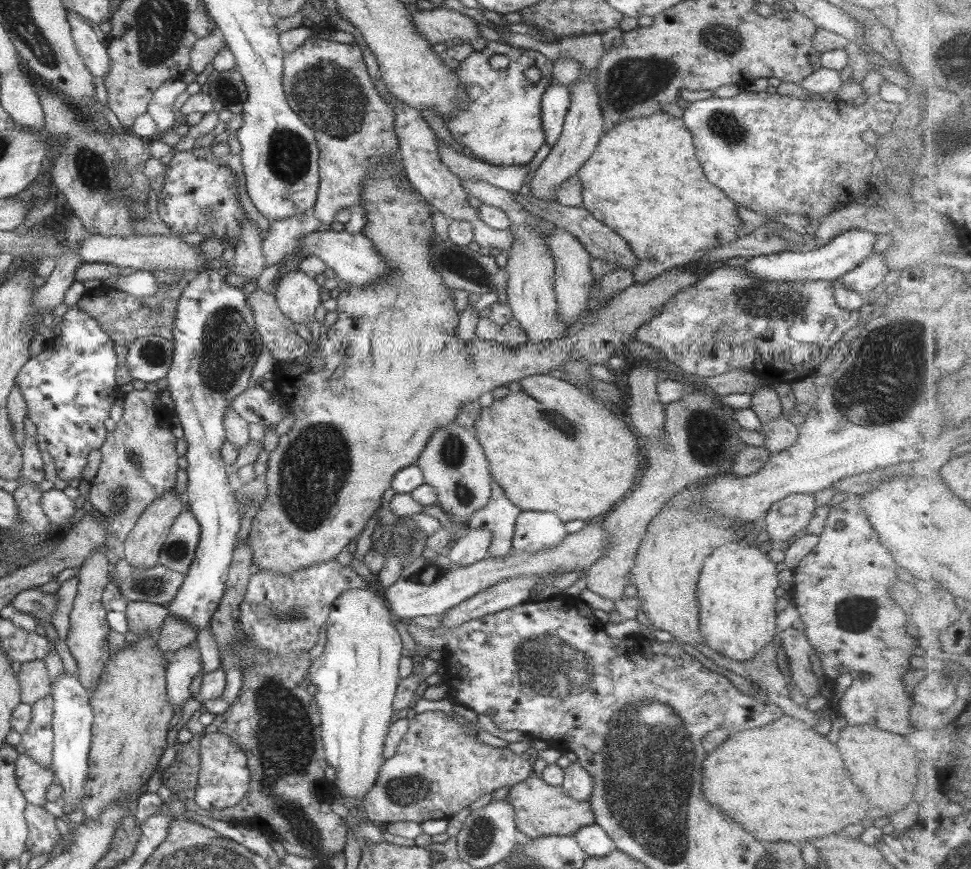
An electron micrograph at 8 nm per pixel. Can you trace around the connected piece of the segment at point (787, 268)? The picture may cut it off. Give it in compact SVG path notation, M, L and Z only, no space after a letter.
M848 230L836 236L828 245L809 252L794 252L786 250L779 254L752 257L743 267L743 272L751 278L760 281L779 281L790 284L795 281L832 281L836 282L846 272L850 272L874 251L876 235L866 230Z

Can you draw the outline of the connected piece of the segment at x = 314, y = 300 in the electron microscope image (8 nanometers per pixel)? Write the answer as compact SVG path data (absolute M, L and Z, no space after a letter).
M300 270L289 271L277 283L277 305L294 324L310 325L316 308L322 303L320 289L315 278L308 277Z

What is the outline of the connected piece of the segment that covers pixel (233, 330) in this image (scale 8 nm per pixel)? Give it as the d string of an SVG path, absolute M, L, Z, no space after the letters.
M204 270L184 283L185 288L179 298L179 305L173 328L173 363L167 374L168 387L180 420L187 442L188 491L186 508L189 509L200 525L200 542L196 549L195 559L185 575L182 586L176 596L166 604L169 614L180 616L186 624L200 631L209 625L216 612L229 579L230 565L235 551L236 539L241 529L241 516L238 512L238 500L235 496L235 485L228 477L230 469L221 455L221 448L226 444L224 415L231 408L232 401L248 389L251 374L258 356L263 350L263 341L256 328L253 310L248 304L248 295L241 288L234 288L225 281L225 270Z

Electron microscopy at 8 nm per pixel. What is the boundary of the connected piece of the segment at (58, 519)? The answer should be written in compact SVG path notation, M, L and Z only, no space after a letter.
M48 490L42 495L42 510L50 519L54 530L63 528L68 522L74 522L79 515L74 504L75 501L71 500L62 490Z

